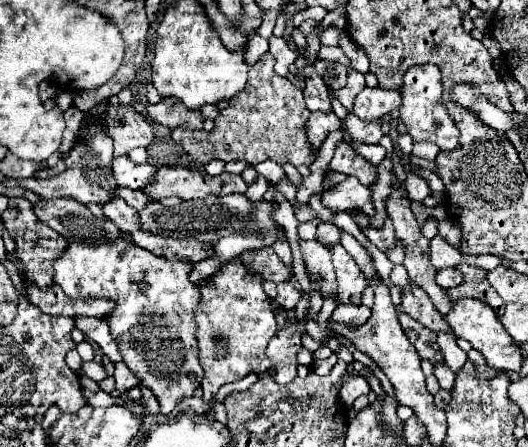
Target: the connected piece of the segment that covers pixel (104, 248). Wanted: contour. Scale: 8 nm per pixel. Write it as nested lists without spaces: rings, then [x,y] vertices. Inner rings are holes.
[[[117,241],[107,245],[87,245],[87,243],[71,243],[63,257],[53,261],[53,283],[59,285],[65,295],[71,299],[85,297],[101,297],[115,301],[115,307],[105,321],[111,329],[111,337],[121,347],[123,363],[139,377],[141,385],[153,391],[161,405],[161,413],[171,413],[181,397],[191,397],[195,387],[199,385],[197,371],[203,371],[197,357],[197,325],[195,325],[195,309],[201,297],[201,283],[193,283],[189,273],[193,269],[187,261],[171,261],[165,257],[157,257],[133,243]]]

